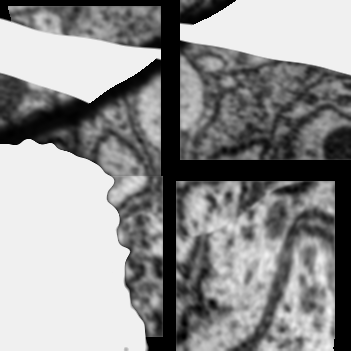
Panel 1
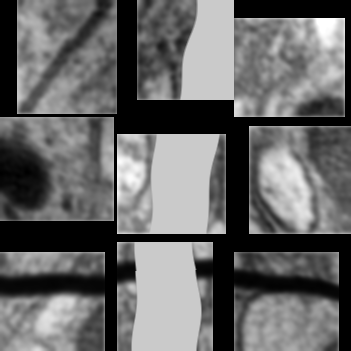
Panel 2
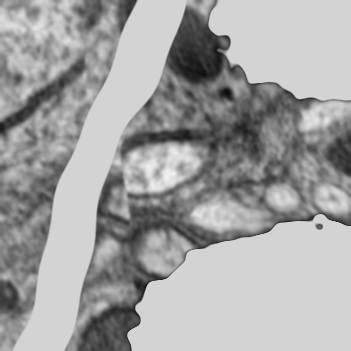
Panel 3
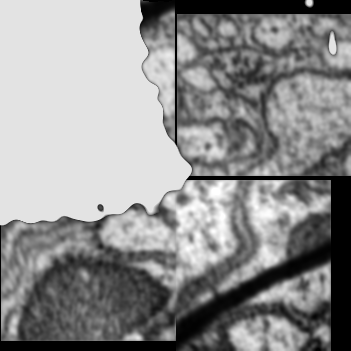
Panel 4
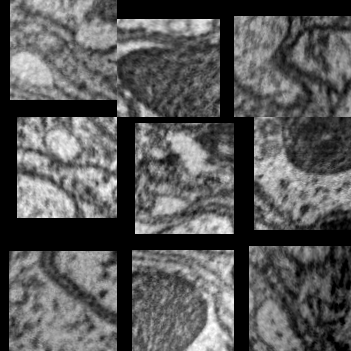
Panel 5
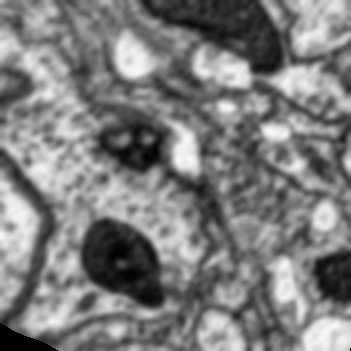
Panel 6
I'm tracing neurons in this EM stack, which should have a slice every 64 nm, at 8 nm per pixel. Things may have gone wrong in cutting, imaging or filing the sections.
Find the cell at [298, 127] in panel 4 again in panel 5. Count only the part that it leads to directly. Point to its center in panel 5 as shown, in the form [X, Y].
[249, 25]

